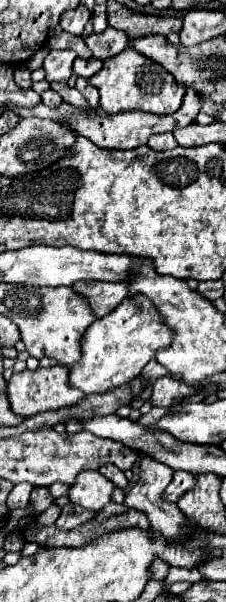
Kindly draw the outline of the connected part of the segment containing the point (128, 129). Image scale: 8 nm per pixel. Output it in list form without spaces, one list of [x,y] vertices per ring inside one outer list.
[[[187,89],[181,109],[171,115],[151,115],[151,113],[141,113],[141,111],[125,111],[125,113],[117,113],[117,115],[107,115],[107,113],[87,115],[85,111],[81,111],[77,115],[71,115],[67,121],[63,121],[63,125],[75,133],[87,137],[101,149],[135,149],[135,147],[147,145],[149,137],[155,133],[175,131],[177,127],[185,127],[189,123],[193,123],[199,109],[201,109],[201,97],[197,97],[197,93],[193,93],[193,89]]]

